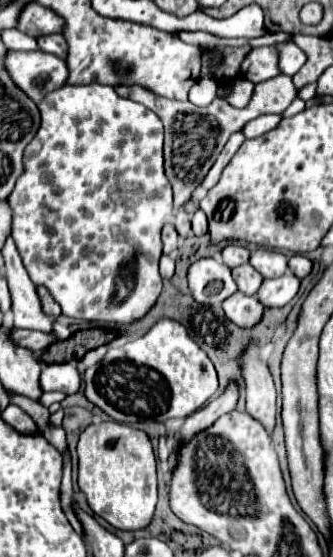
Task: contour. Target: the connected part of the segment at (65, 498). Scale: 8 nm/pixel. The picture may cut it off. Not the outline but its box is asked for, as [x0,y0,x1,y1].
[61,450,85,539]

